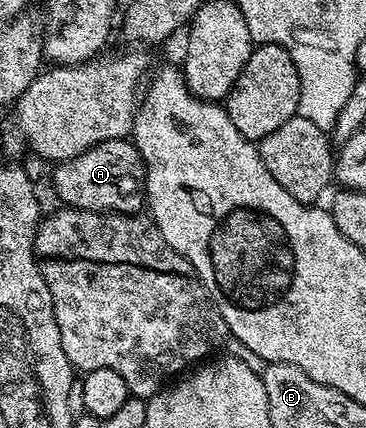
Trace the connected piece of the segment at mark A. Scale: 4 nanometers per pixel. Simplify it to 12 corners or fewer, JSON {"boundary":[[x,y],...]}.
{"boundary":[[130,138],[53,167],[59,203],[134,216],[146,165]]}

